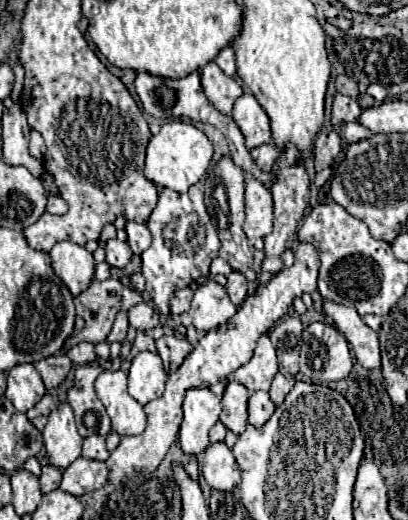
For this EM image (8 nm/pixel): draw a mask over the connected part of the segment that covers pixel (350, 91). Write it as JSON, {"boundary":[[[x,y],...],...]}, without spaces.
{"boundary":[[[337,76],[335,78],[335,86],[337,86],[337,92],[339,94],[345,94],[349,98],[357,98],[359,96],[359,90],[357,90],[357,84],[349,78],[349,76]]]}

